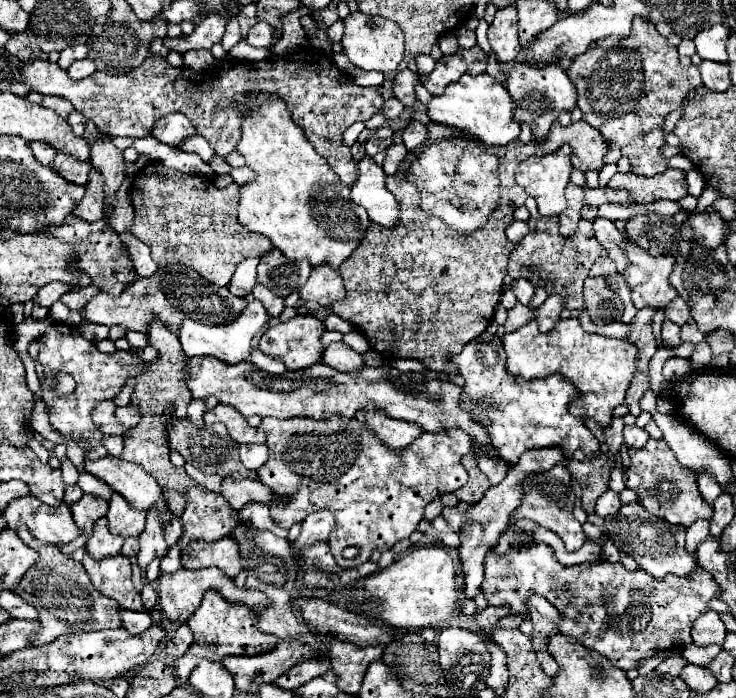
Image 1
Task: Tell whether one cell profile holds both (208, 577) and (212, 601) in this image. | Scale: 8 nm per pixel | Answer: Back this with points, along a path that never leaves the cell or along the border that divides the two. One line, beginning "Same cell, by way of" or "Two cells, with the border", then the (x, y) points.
Two cells, with the border (186, 623), (201, 605), (205, 592), (211, 588), (217, 589), (228, 601), (246, 604), (254, 611)

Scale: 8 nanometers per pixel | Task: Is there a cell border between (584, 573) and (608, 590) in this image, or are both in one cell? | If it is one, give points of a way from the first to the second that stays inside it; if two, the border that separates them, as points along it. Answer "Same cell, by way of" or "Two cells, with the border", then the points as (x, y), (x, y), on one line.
Same cell, by way of (597, 587)

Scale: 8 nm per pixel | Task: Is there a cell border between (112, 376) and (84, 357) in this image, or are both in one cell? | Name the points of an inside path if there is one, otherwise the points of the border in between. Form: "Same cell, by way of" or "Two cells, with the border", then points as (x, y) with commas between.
Same cell, by way of (90, 378)

